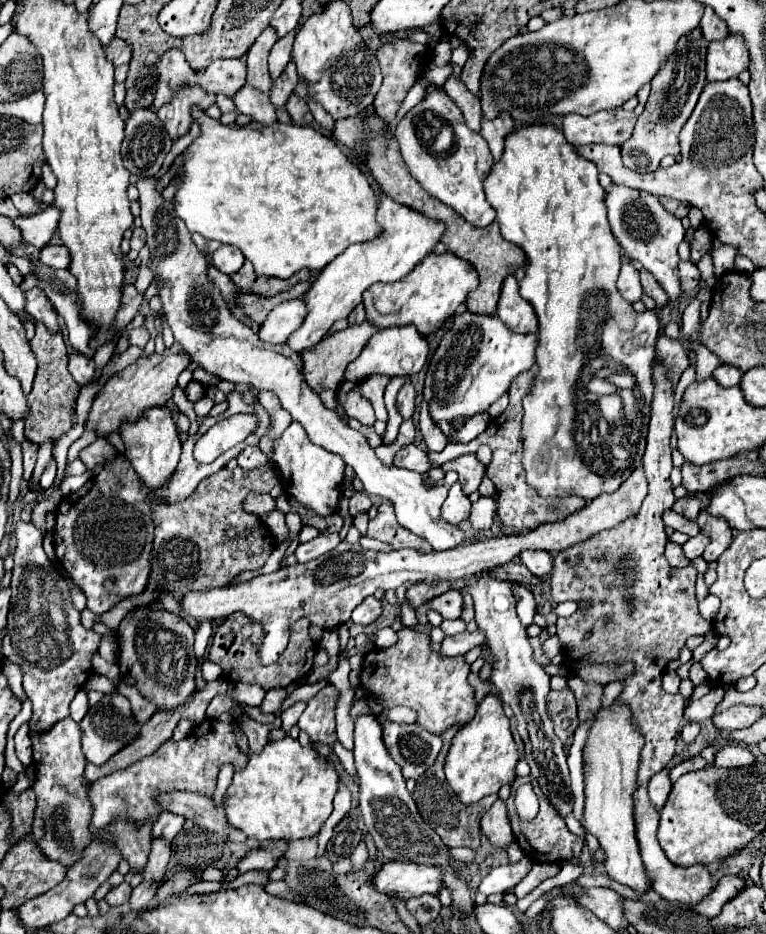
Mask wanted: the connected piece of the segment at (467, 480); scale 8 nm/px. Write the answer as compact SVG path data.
M464 454L464 456L458 456L456 460L450 460L450 462L442 464L442 470L444 470L444 472L456 470L456 472L460 474L462 492L468 496L468 494L472 494L474 490L478 490L486 466L482 466L482 464L478 462L476 454Z

